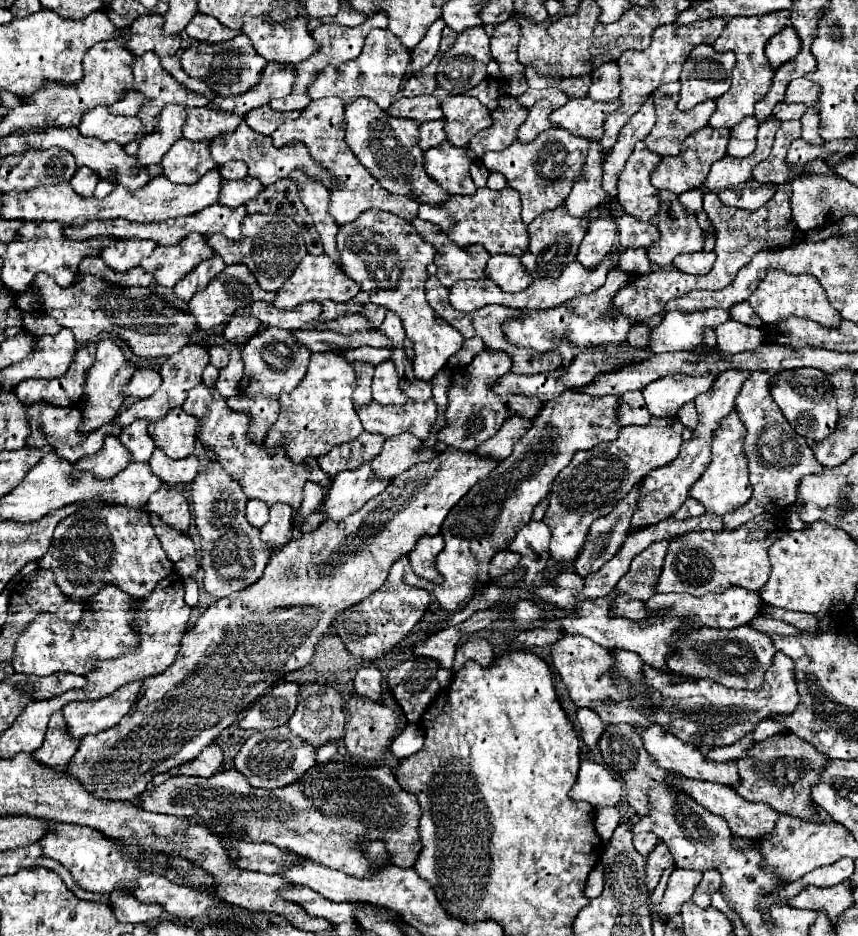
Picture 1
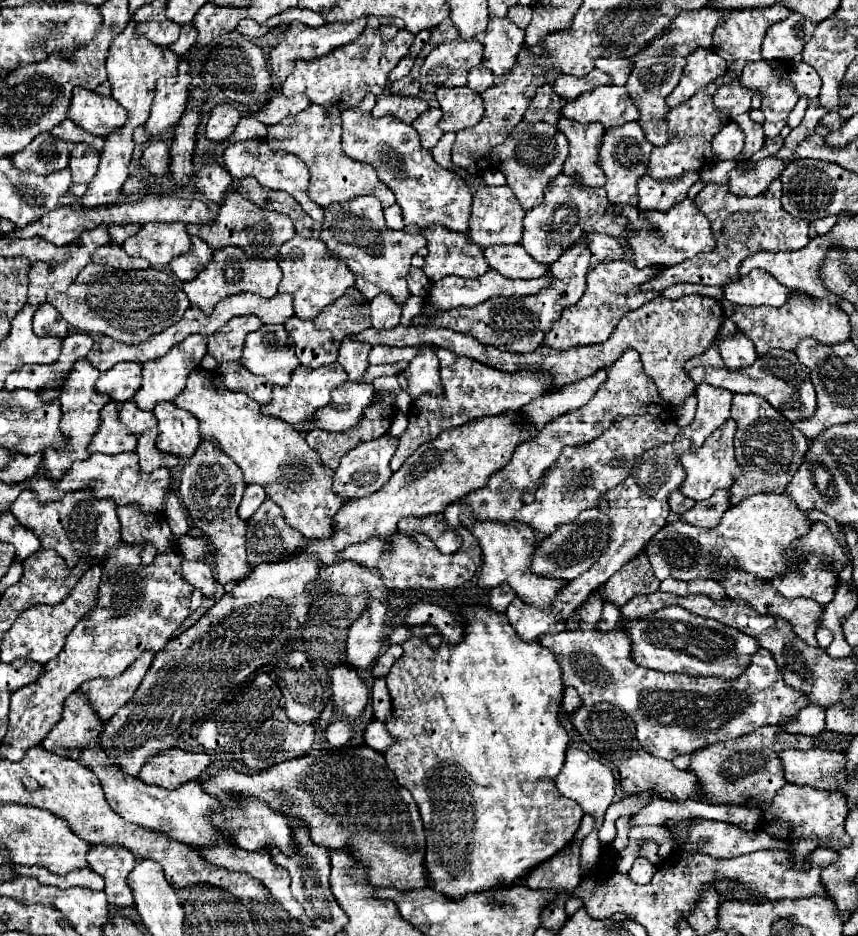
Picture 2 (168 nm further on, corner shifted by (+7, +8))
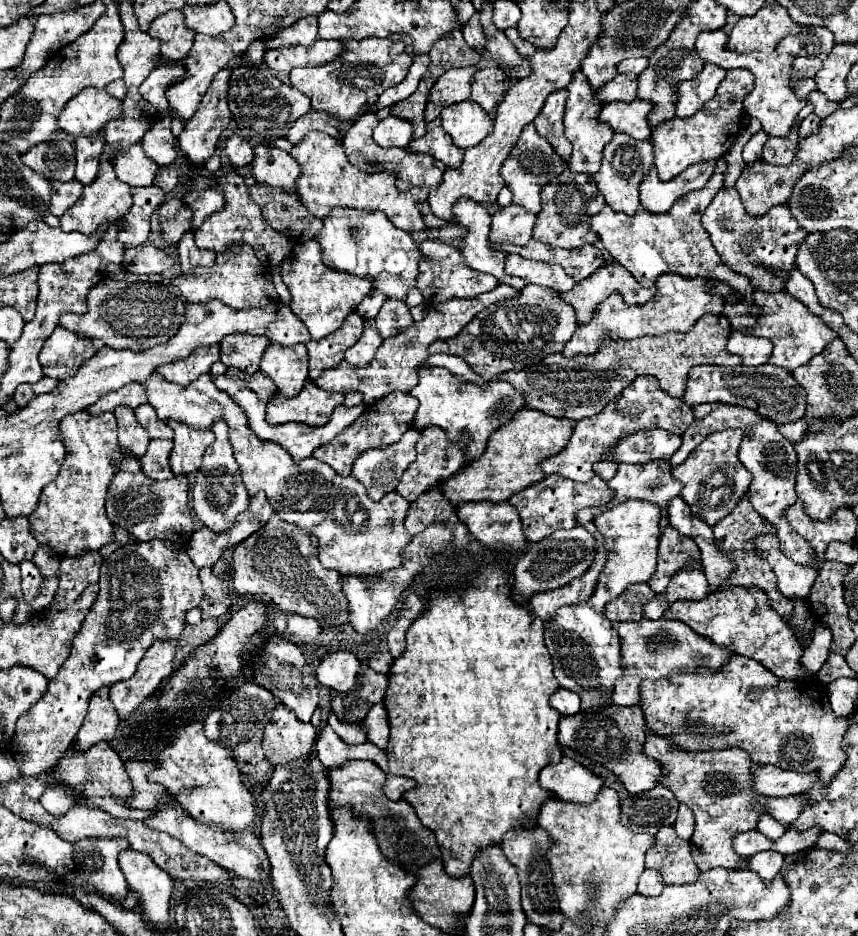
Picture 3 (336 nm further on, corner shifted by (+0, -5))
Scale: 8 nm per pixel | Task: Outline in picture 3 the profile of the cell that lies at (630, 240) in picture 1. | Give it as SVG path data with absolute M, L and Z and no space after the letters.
M566 169L542 189L542 211L536 217L534 235L532 235L534 239L546 243L548 247L566 247L566 249L574 249L590 243L596 245L600 241L598 235L590 231L590 217L594 217L606 205L606 201L596 189L594 179L588 177L590 175L574 173Z

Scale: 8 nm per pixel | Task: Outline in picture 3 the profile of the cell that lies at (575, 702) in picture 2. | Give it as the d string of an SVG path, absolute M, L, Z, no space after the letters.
M558 689L552 697L550 697L550 705L560 713L560 715L574 715L580 711L580 697L574 691L566 691L566 689Z

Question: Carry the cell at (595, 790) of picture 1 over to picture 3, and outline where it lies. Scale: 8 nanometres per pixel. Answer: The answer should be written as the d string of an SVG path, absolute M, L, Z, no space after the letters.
M564 757L560 763L546 767L540 773L540 783L558 799L578 805L592 803L598 791L604 787L602 777L570 757Z

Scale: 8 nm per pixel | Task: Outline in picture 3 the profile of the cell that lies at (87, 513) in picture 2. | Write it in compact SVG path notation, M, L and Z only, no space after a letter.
M86 409L70 413L60 423L60 435L66 447L66 459L58 479L42 489L38 507L28 515L30 533L58 557L78 557L86 551L100 551L114 541L114 529L104 509L104 497L124 455L118 445L116 419L112 413L102 413L98 417L90 415Z

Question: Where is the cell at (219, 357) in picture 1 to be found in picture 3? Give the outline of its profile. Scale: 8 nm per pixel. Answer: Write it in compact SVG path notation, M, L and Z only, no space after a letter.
M232 333L226 335L226 339L220 343L220 361L228 367L238 367L246 375L254 375L268 345L270 339L264 335Z

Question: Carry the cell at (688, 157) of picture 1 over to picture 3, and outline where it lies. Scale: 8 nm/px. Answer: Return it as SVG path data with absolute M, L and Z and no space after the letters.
M730 69L724 77L724 81L718 85L718 93L702 111L696 111L692 117L680 119L674 117L670 121L664 121L652 131L652 143L654 143L654 165L658 171L658 177L662 181L670 181L684 169L688 169L694 163L702 161L716 161L724 157L730 147L736 141L738 131L742 129L742 101L752 91L754 77L746 69Z

